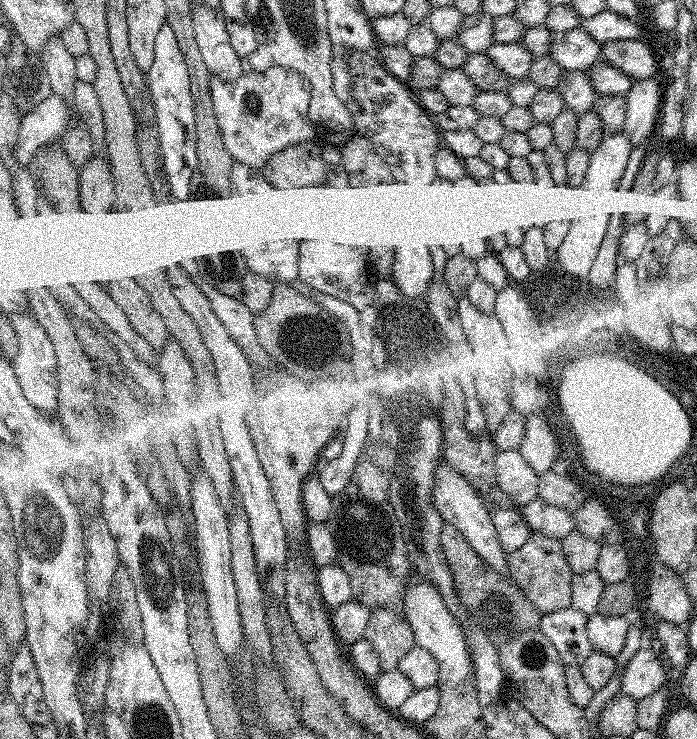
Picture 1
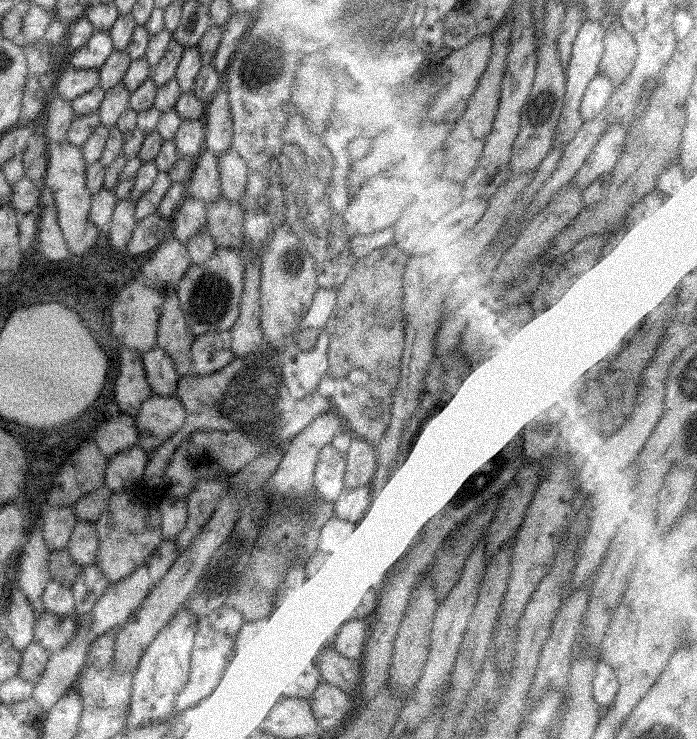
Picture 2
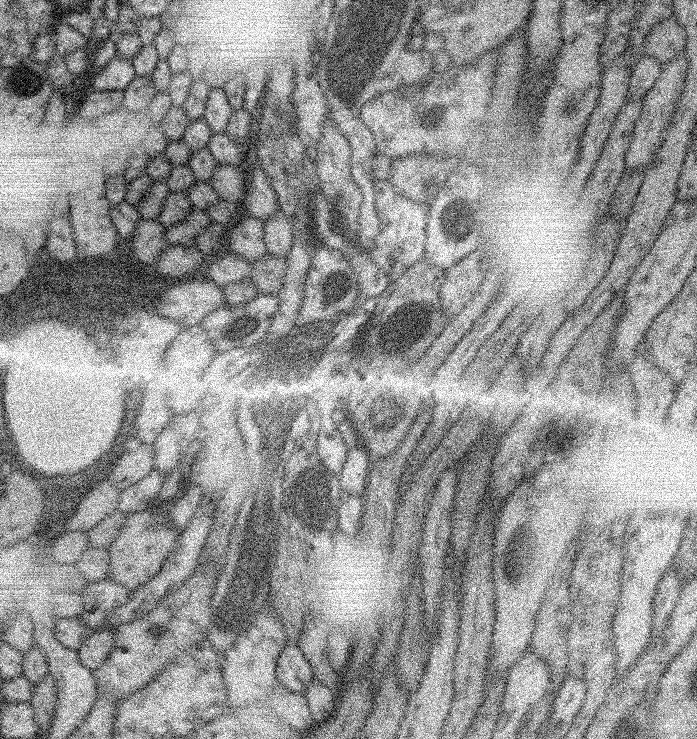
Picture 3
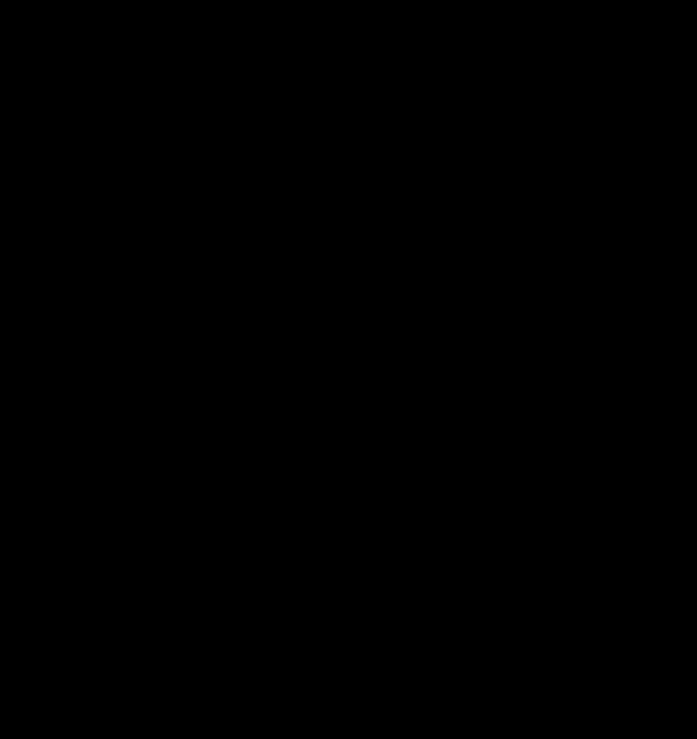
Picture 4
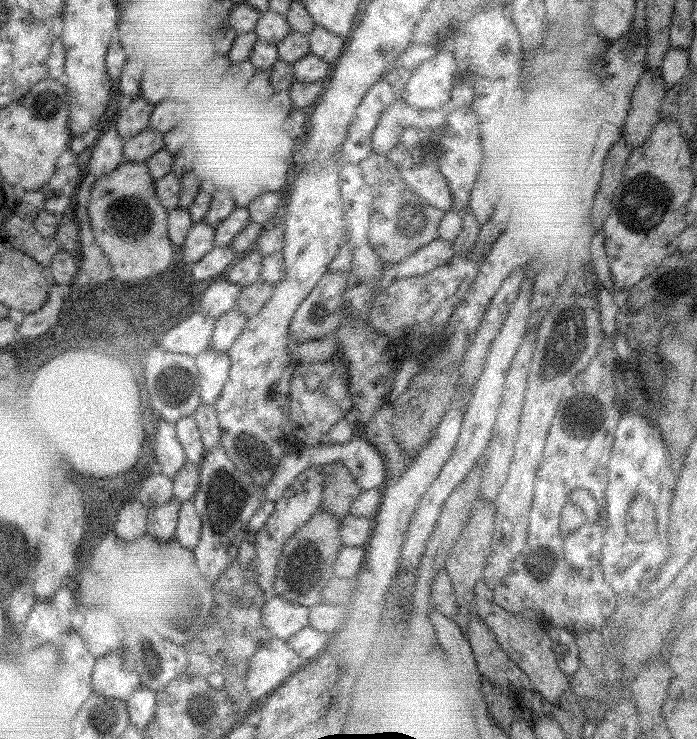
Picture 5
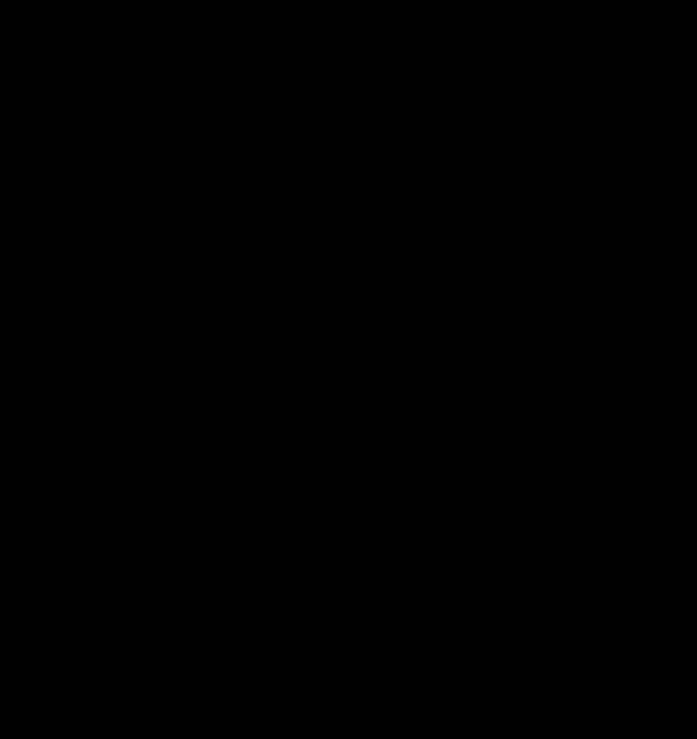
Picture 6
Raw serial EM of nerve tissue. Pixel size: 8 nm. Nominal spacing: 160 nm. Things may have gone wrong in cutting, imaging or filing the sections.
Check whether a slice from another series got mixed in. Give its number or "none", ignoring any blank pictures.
none

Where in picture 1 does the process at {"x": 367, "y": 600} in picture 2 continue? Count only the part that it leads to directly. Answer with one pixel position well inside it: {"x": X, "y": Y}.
{"x": 349, "y": 622}

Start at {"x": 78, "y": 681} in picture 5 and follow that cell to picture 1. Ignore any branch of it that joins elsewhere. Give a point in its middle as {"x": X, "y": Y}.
{"x": 642, "y": 675}

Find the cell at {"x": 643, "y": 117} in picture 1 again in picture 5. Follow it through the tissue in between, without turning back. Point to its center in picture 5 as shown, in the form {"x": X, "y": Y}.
{"x": 108, "y": 155}

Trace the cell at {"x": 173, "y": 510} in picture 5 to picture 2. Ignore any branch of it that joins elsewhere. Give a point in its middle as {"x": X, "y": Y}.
{"x": 124, "y": 471}

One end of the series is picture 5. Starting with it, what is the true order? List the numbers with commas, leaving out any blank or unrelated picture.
5, 1, 3, 2

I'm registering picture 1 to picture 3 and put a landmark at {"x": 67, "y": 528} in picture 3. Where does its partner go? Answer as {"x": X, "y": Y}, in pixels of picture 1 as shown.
{"x": 629, "y": 537}

